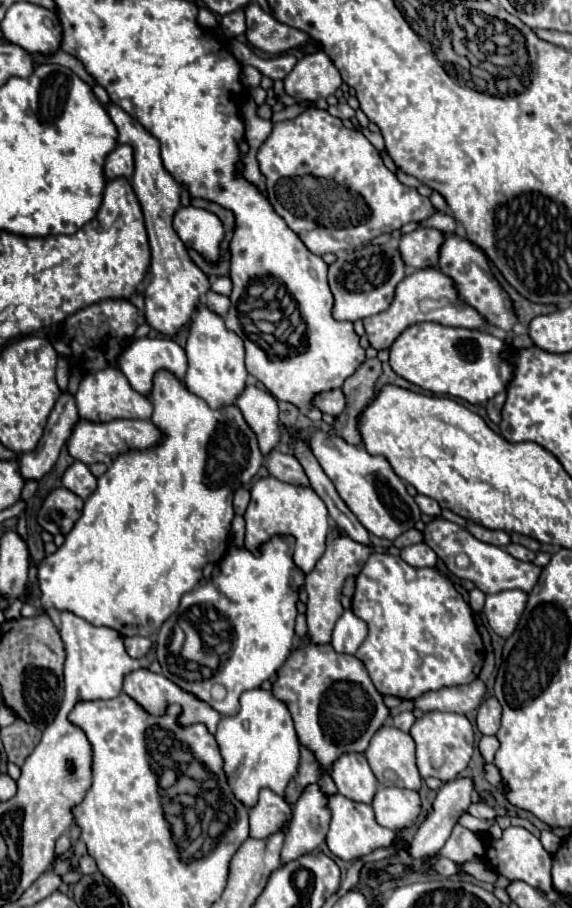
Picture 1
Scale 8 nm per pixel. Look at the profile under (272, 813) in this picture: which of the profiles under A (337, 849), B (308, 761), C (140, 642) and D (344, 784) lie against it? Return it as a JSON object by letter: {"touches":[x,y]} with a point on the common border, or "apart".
{"A":"apart","B":{"touches":[287,802]},"C":"apart","D":"apart"}

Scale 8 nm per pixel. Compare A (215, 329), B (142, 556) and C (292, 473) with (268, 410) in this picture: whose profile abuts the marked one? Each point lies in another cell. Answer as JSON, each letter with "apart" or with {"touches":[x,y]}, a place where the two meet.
{"A":{"touches":[241,392]},"B":{"touches":[250,428]},"C":{"touches":[269,450]}}

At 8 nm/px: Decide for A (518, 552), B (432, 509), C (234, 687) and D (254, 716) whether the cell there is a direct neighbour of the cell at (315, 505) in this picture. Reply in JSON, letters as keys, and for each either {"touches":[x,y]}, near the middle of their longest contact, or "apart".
{"A":"apart","B":"apart","C":{"touches":[273,536]},"D":"apart"}

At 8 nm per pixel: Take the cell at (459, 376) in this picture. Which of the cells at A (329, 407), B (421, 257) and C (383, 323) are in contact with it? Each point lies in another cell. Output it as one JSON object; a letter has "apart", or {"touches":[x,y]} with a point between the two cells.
{"A":"apart","B":"apart","C":{"touches":[434,322]}}

